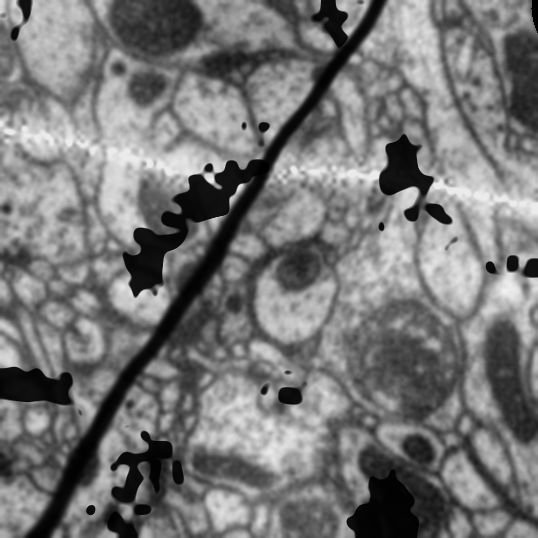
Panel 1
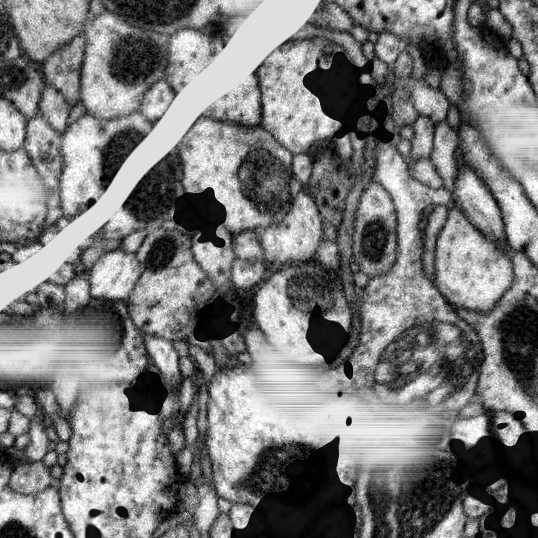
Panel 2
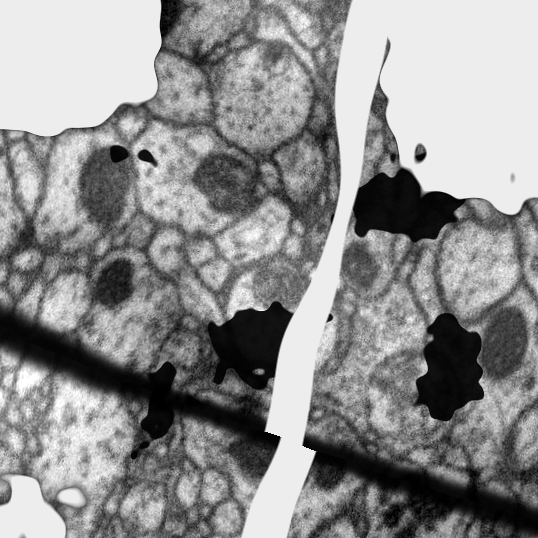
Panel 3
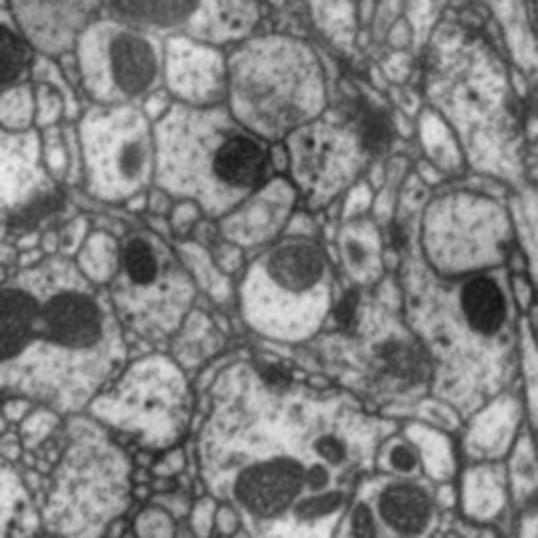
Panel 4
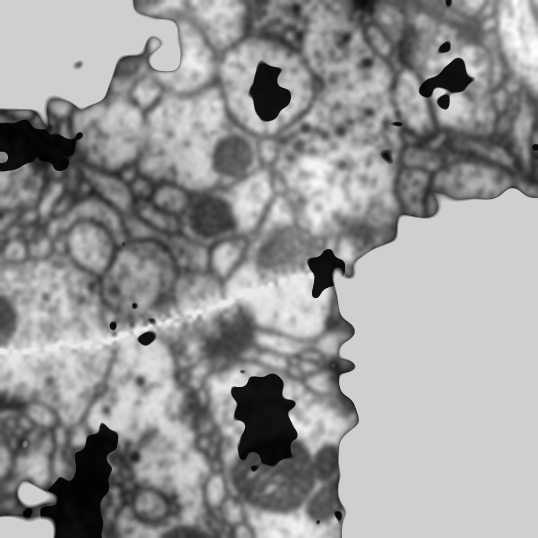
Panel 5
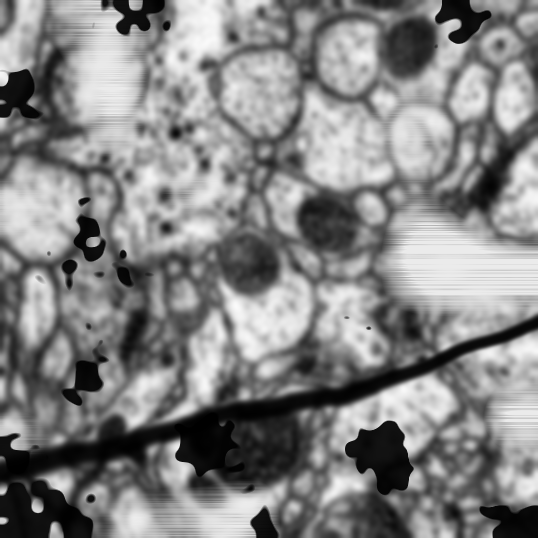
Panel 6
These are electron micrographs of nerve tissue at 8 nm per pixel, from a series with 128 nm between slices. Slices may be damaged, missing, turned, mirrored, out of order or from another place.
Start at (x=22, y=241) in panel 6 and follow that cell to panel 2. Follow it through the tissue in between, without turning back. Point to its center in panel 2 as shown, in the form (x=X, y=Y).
(x=474, y=271)

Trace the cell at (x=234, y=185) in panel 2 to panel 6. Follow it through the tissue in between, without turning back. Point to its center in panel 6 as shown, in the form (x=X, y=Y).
(x=341, y=144)

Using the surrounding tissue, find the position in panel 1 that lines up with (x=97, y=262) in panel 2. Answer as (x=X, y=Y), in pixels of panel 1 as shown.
(x=119, y=265)

